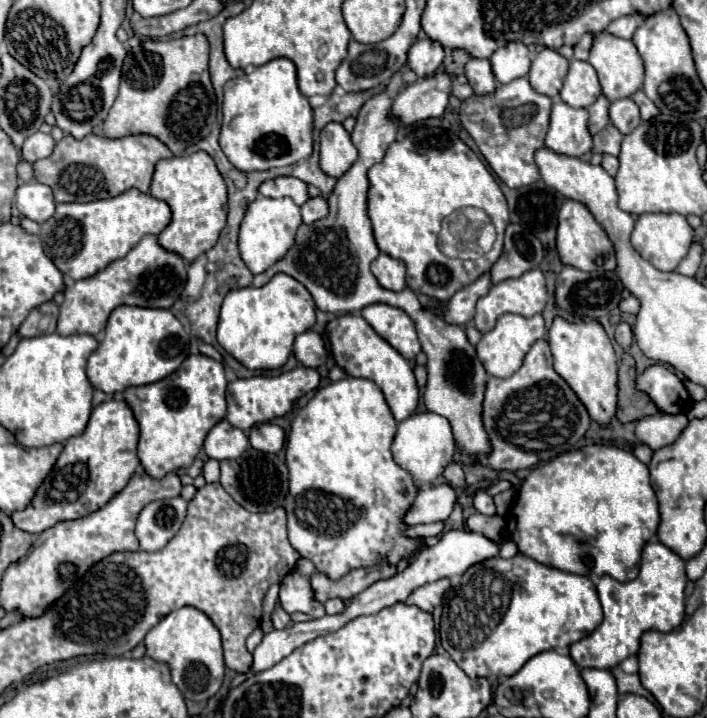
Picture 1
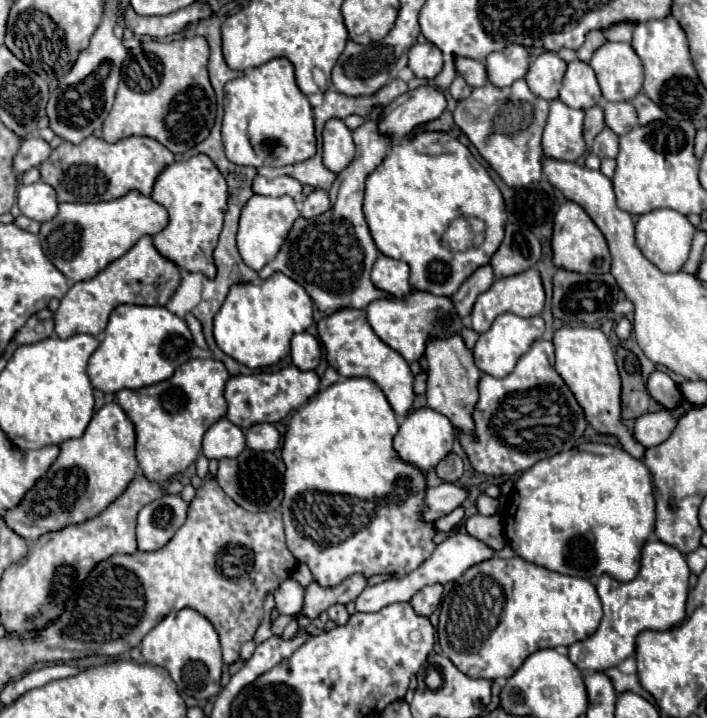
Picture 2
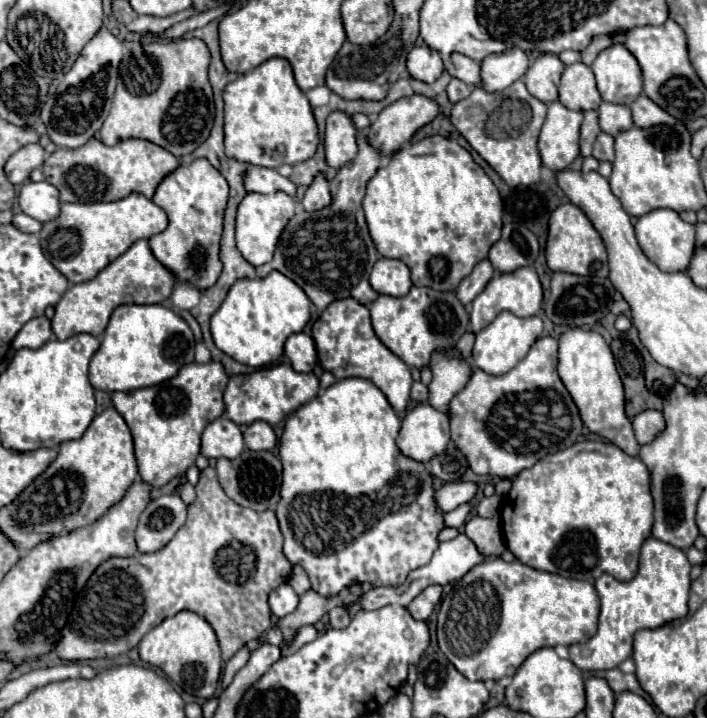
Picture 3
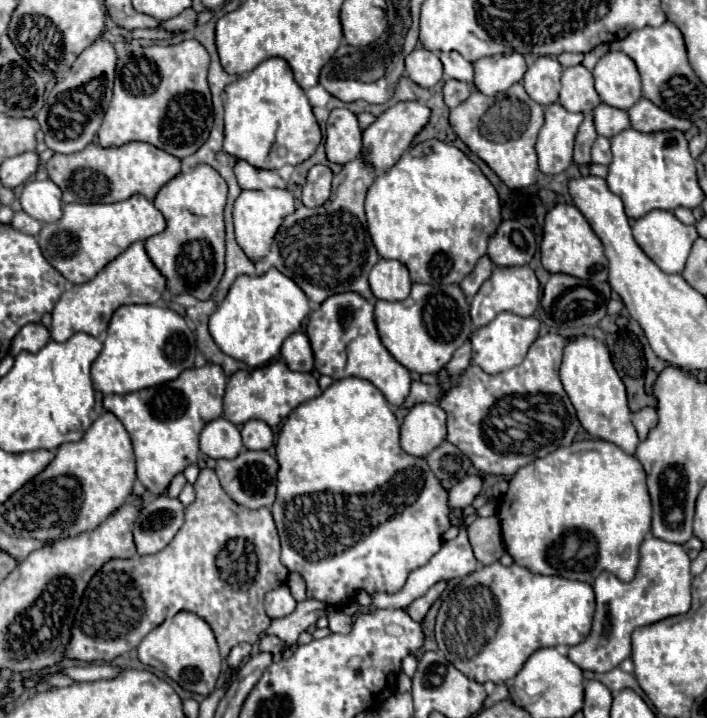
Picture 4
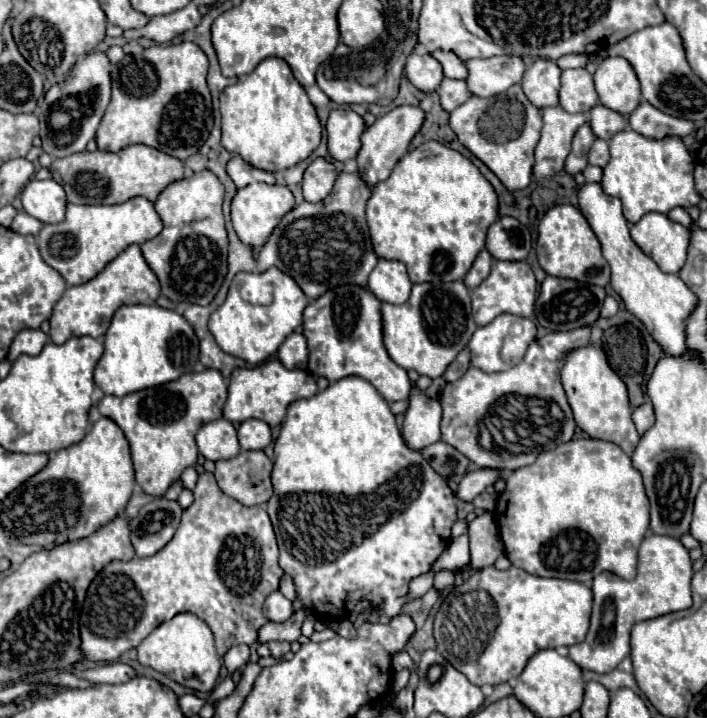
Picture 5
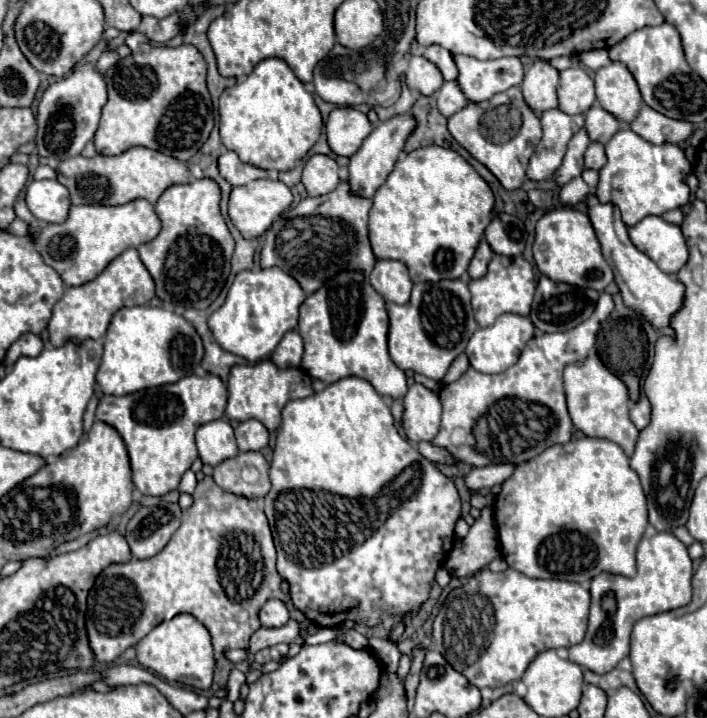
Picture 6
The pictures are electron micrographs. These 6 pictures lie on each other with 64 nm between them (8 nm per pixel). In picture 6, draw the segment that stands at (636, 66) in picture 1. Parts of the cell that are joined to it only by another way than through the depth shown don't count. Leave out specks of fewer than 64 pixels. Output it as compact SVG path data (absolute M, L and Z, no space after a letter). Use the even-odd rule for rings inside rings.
M610 62L596 72L594 82L600 106L630 124L642 108L642 96L630 70L622 62Z

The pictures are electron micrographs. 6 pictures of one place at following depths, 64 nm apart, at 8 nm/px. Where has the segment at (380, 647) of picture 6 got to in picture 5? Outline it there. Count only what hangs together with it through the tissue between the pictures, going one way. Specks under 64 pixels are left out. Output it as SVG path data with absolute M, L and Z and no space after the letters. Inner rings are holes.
M405 651L395 654L392 658L392 669L394 672L401 671L404 668L411 670L413 666L414 662Z

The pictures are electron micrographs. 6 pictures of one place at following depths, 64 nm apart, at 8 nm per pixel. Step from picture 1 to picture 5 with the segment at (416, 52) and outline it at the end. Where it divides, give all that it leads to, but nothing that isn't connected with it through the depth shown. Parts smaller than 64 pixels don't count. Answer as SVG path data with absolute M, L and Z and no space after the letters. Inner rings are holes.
M410 54L406 60L408 80L422 92L434 92L444 80L440 62L432 54Z

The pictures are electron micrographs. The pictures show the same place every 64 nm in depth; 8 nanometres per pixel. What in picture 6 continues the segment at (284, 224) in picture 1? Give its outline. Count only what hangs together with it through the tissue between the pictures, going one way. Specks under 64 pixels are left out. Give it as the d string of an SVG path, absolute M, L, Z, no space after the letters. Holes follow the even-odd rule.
M254 180L244 186L232 188L230 202L228 202L228 214L230 214L232 224L240 230L244 238L260 238L272 226L272 222L284 210L290 208L290 204L292 204L292 192L286 184L282 184L280 180Z

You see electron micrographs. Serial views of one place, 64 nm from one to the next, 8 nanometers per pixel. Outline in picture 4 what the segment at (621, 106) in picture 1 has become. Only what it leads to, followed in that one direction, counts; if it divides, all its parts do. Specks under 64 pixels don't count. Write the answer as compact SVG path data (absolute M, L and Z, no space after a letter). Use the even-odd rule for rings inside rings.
M600 104L594 110L594 122L596 122L598 134L602 134L606 138L612 138L618 132L630 128L628 112L620 110L620 108L614 108L614 106L608 106L608 104Z

